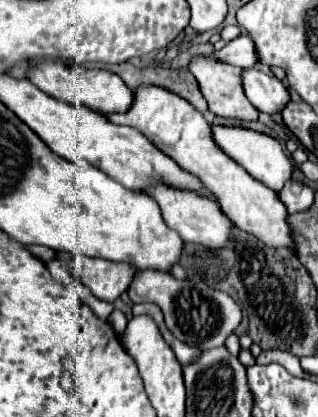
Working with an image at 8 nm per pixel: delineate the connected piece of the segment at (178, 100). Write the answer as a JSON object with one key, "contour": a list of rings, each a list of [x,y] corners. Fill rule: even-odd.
{"contour":[[[140,87],[134,93],[134,103],[130,111],[120,115],[110,115],[108,119],[116,125],[128,125],[146,135],[162,153],[172,157],[182,169],[198,175],[216,199],[222,211],[232,219],[232,223],[260,239],[264,245],[272,249],[290,249],[296,251],[296,241],[292,237],[292,227],[288,223],[286,205],[280,201],[278,193],[264,187],[260,181],[252,179],[238,163],[234,163],[228,155],[224,155],[210,135],[210,123],[182,97],[162,89],[162,87]]]}

